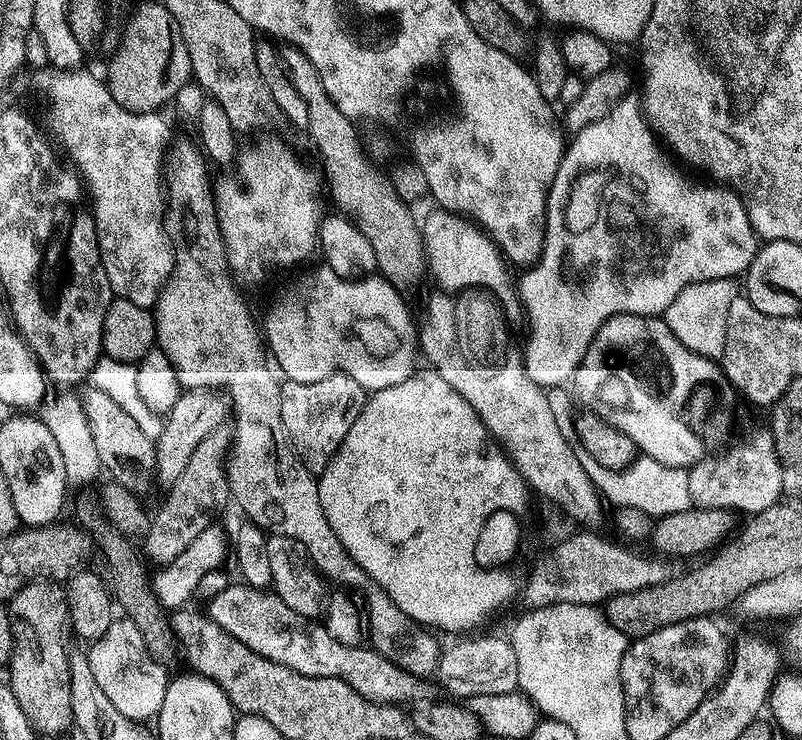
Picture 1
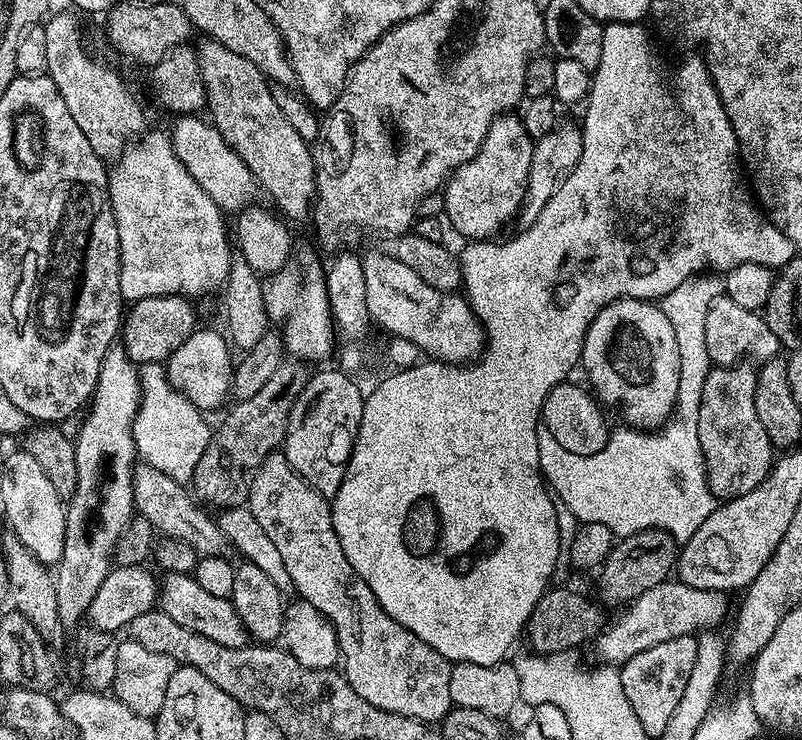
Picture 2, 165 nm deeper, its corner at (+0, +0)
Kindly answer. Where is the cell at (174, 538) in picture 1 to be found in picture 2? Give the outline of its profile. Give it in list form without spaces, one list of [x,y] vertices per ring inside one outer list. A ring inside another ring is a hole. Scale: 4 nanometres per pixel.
[[[285,359],[258,394],[232,404],[228,417],[220,425],[215,425],[212,441],[206,446],[202,458],[198,458],[198,466],[190,481],[191,491],[201,505],[213,504],[216,510],[247,505],[256,471],[264,459],[284,443],[290,410],[298,394],[302,394],[309,375],[310,368],[305,361]]]

